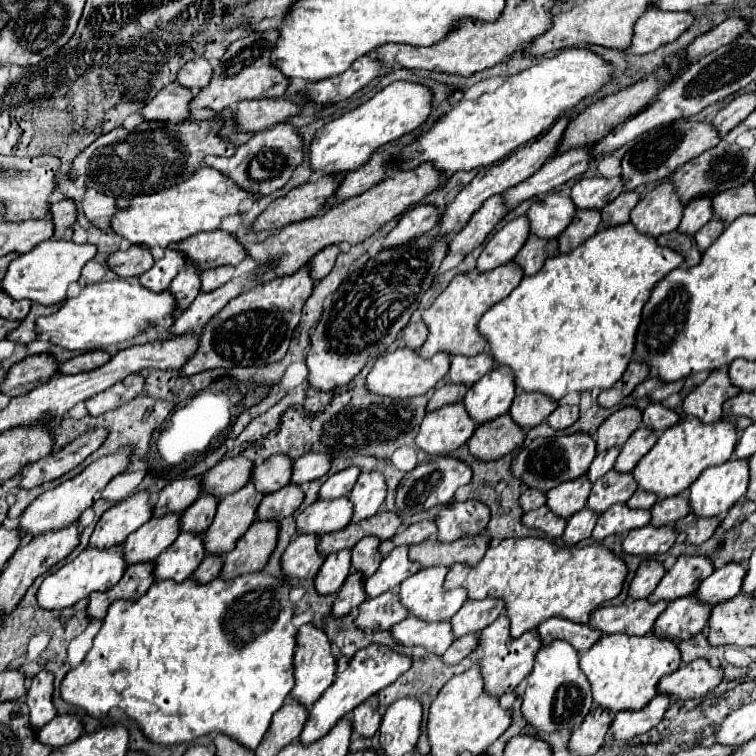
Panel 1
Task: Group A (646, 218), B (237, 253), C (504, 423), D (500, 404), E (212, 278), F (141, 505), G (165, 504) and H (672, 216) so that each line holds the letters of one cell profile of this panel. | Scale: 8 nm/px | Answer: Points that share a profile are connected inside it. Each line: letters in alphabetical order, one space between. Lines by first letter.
A H
B
C
D
E
F
G

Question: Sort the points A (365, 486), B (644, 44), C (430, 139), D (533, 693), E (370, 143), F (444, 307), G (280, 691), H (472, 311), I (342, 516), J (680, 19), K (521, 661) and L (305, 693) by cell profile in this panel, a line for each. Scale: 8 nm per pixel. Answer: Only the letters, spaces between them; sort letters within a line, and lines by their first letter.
A
B J
C
D
E
F H
G
I
K
L

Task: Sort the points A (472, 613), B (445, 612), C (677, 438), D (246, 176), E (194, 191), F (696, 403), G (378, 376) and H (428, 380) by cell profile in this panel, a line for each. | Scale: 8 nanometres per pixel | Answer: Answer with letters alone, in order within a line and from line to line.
A
B
C
D
E
F
G H

